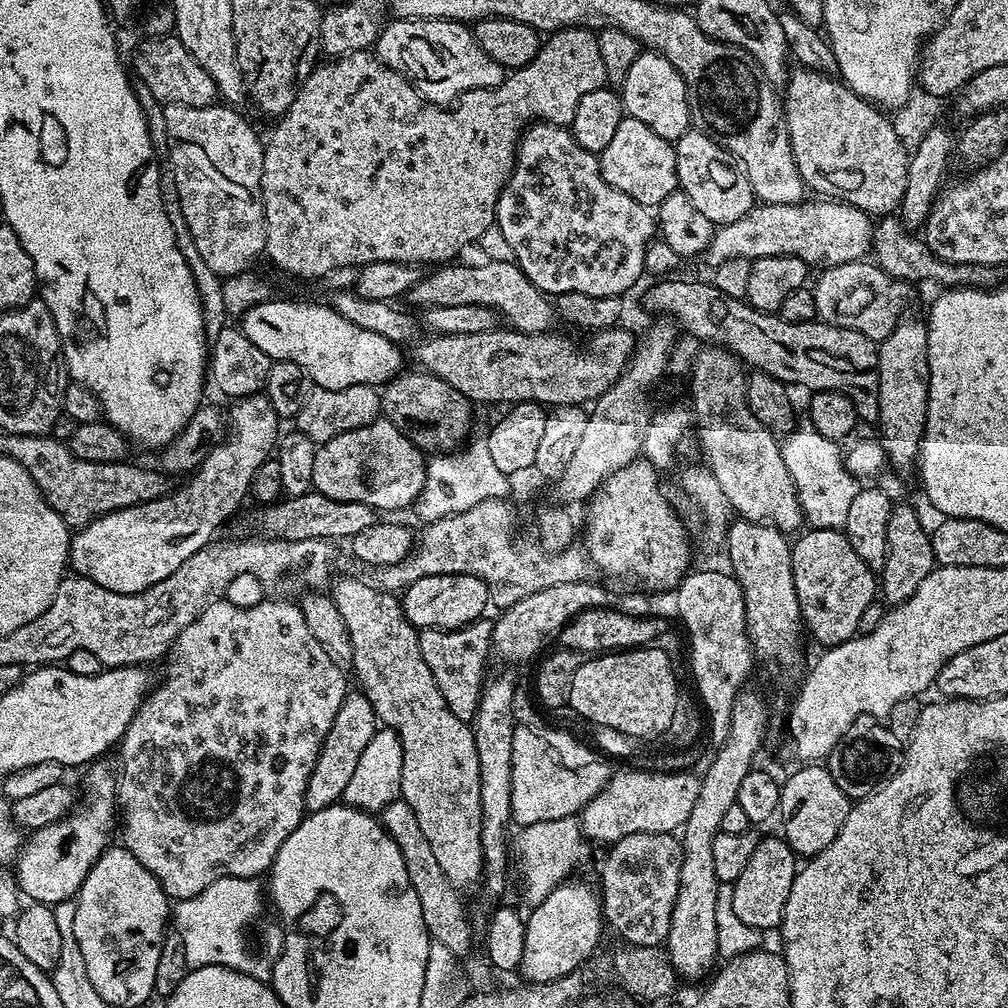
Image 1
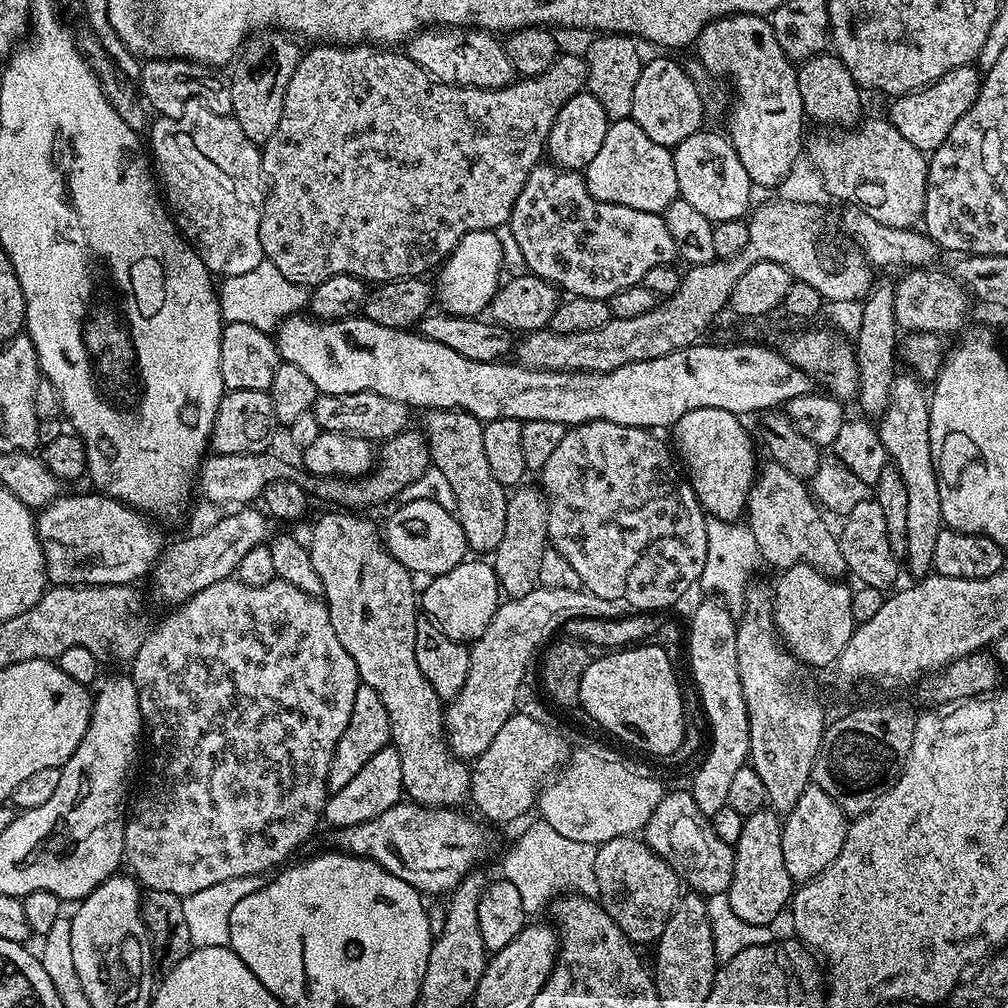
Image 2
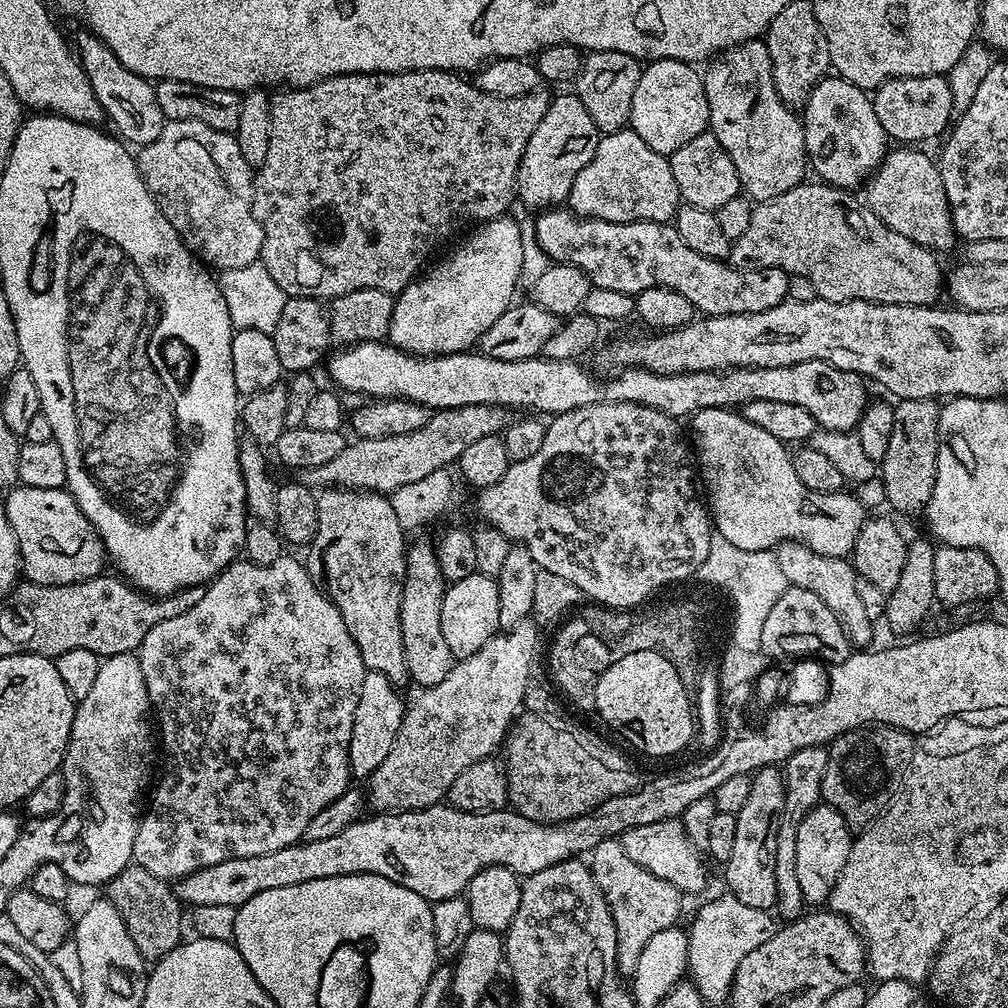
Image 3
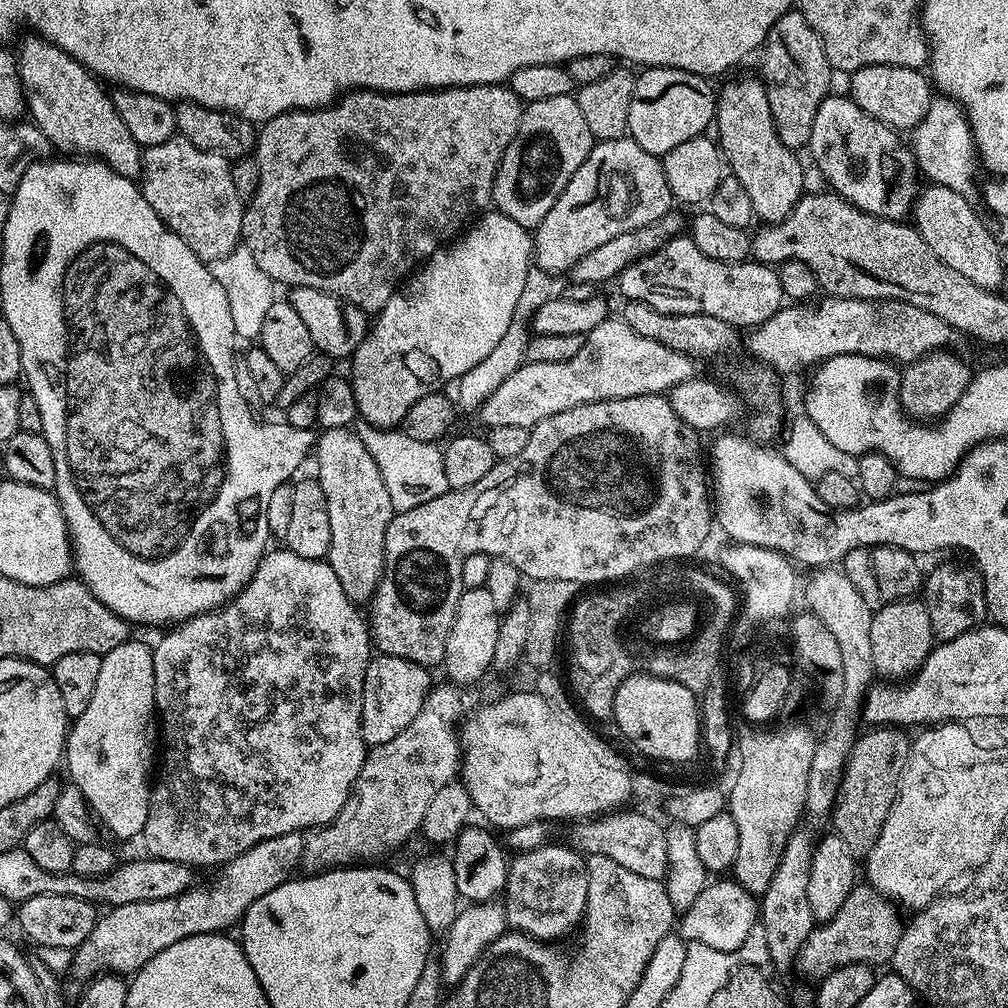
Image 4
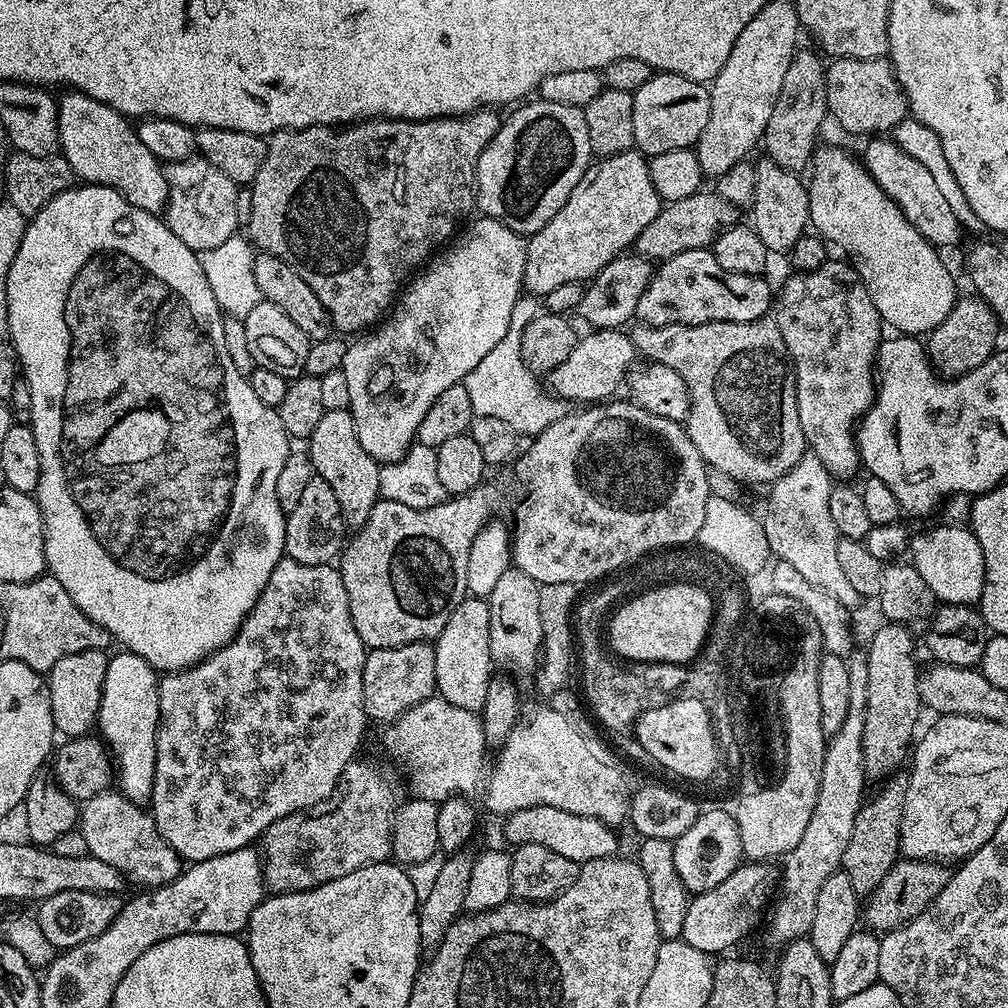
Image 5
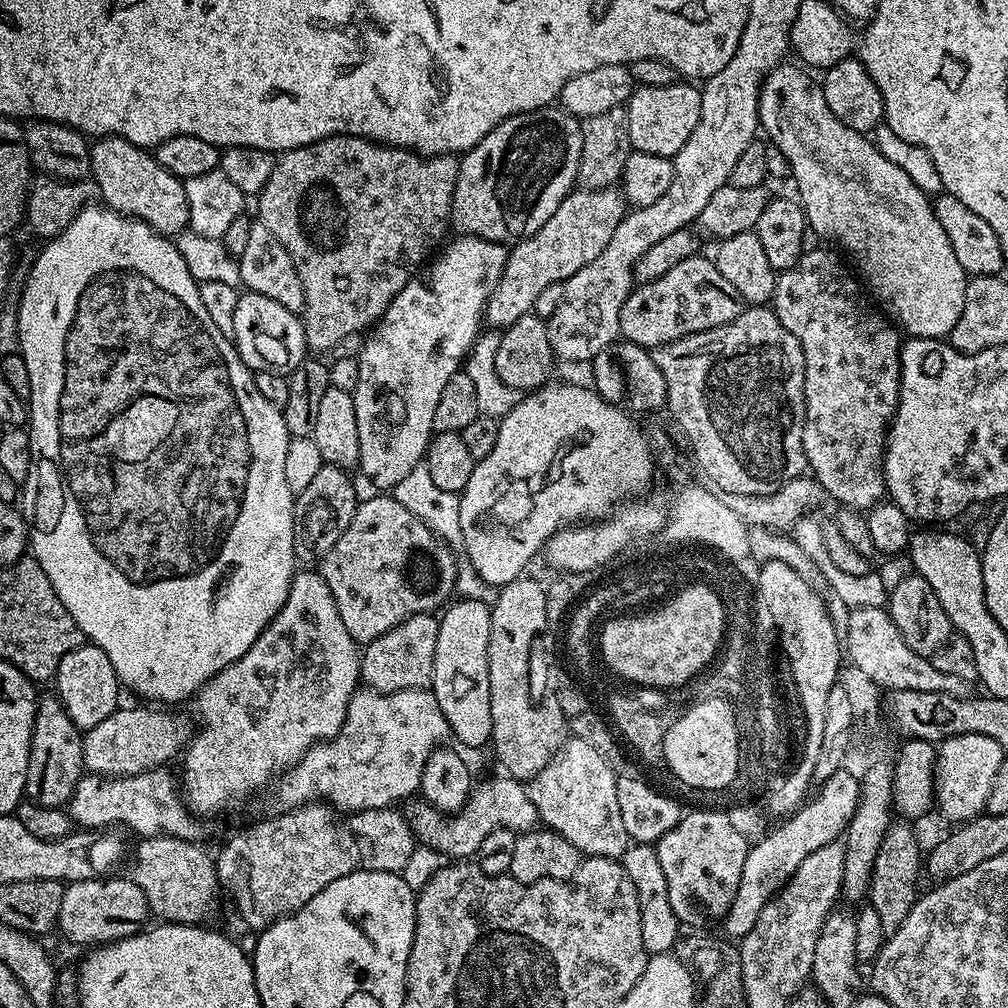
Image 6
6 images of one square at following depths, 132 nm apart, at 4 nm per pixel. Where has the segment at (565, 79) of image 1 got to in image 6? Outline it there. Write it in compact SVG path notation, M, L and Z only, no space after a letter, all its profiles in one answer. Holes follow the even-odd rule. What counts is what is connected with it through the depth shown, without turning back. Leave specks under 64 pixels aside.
M328 136L325 140L285 152L277 159L274 174L270 174L270 182L266 182L266 186L258 194L258 220L274 233L274 238L278 238L278 242L282 242L286 250L290 250L290 258L294 258L294 266L302 278L304 291L304 342L311 351L312 348L316 351L313 353L324 354L320 352L326 351L327 348L328 351L335 349L336 344L342 342L342 338L355 332L363 333L364 328L371 329L384 315L390 302L400 293L402 286L406 286L406 282L411 280L421 265L433 255L432 247L445 239L444 231L449 231L450 228L452 199L459 169L460 160L455 155L421 156L419 152L410 152L406 148L392 148L388 144L378 144L375 140L367 140L361 136Z

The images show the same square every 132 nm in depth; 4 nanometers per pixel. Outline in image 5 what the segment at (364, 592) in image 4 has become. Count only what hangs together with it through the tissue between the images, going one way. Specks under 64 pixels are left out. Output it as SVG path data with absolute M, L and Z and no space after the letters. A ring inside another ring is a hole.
M348 408L324 411L314 434L306 442L306 451L312 457L315 475L321 476L334 490L338 506L342 506L342 518L349 529L361 528L370 518L377 500L381 499L379 490L379 472L381 465L370 458L365 441L356 433L356 420Z

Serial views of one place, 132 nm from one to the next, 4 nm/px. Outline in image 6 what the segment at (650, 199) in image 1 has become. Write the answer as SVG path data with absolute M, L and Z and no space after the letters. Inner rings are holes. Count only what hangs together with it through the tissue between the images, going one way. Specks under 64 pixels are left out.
M615 187L580 188L569 192L558 210L546 218L534 235L519 241L509 251L504 276L490 294L484 308L487 327L499 330L509 328L518 322L518 318L531 313L539 292L545 286L563 284L578 274L582 266L590 266L590 262L594 262L594 258L606 250L606 242L610 242L614 230L618 230L625 215L625 197Z

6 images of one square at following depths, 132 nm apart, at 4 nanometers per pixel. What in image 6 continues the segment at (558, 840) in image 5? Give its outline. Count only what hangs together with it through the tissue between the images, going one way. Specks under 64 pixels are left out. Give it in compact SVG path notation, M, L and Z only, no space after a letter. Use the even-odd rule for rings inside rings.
M499 775L493 780L484 780L481 784L479 781L459 812L445 814L427 804L423 798L413 799L407 805L409 808L406 808L406 815L417 841L434 849L444 858L472 858L479 853L486 834L494 830L505 828L517 834L533 831L541 819L534 802L530 802L527 787L512 776Z

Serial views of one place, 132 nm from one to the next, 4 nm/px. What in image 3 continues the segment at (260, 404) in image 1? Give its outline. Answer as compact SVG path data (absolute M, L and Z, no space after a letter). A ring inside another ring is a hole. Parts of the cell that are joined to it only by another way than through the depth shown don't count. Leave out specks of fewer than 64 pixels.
M16 486L2 500L6 518L20 547L20 563L33 584L73 584L105 571L106 553L94 526L82 514L75 498L64 488L38 490Z

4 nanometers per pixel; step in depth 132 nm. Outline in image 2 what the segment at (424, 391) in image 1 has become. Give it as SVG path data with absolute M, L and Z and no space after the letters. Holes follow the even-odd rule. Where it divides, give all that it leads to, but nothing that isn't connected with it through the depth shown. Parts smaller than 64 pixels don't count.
M446 408L425 411L423 416L422 432L428 442L431 463L435 471L437 468L448 479L448 488L456 499L454 515L466 534L468 547L476 554L492 554L505 533L509 493L494 478L490 462L486 462L484 424L468 412Z

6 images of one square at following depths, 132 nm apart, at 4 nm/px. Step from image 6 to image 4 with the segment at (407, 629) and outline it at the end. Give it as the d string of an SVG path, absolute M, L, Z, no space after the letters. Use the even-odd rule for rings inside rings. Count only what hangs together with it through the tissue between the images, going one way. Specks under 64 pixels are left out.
M383 654L373 655L368 661L366 682L362 690L362 738L369 749L382 746L402 734L424 705L424 699L434 687L433 673L418 662L406 658L394 658Z

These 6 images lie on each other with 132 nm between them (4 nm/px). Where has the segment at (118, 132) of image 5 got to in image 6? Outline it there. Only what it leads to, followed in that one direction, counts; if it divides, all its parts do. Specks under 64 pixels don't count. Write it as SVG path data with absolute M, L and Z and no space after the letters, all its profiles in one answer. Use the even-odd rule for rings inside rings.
M101 136L91 145L91 179L100 191L100 200L121 216L132 216L148 224L161 236L176 238L188 228L190 210L184 181L160 165L149 149L134 146L121 136Z

